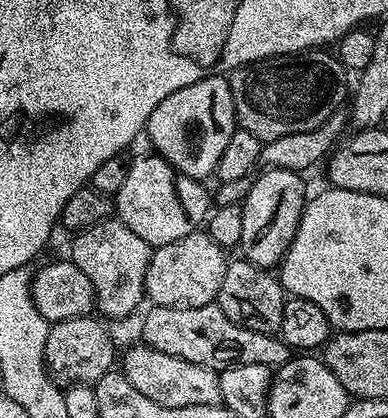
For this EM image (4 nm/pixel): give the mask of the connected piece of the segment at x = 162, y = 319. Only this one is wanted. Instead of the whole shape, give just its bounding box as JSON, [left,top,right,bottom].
[142,303,293,371]

